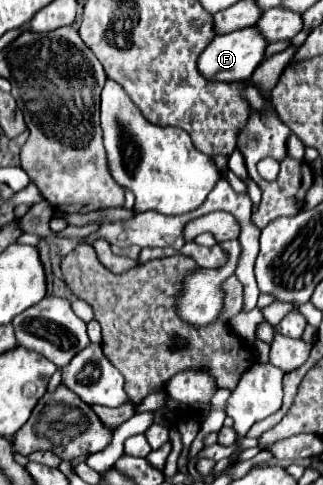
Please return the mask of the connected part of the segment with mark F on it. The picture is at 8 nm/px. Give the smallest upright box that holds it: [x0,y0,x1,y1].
[199,26,269,82]

